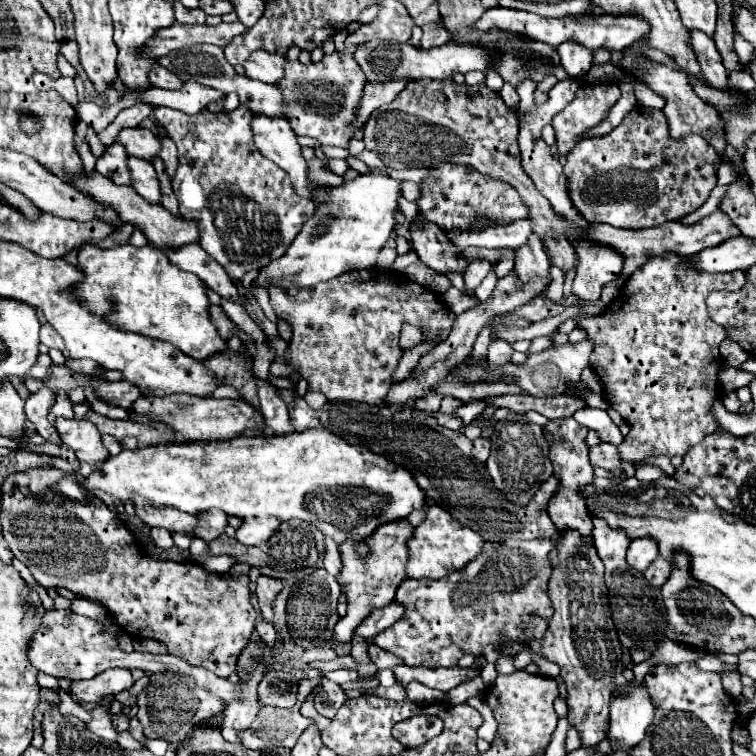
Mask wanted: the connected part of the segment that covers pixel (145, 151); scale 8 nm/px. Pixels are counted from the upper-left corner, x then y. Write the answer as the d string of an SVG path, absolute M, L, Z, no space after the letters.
M148 128L124 130L124 134L120 134L118 142L122 142L126 146L130 156L142 158L146 162L152 162L154 158L158 158L158 154L162 150L160 138L152 130L148 130Z

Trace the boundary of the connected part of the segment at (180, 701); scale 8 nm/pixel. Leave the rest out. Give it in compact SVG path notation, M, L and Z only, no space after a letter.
M166 672L166 674L150 674L148 686L138 694L138 720L144 728L146 738L164 738L166 742L178 744L190 734L192 726L204 718L210 718L218 712L222 712L224 702L212 694L208 694L204 688L196 686L190 678L182 678L178 674Z

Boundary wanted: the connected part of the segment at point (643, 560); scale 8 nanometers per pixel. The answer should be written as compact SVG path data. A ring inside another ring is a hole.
M652 538L632 540L628 546L628 552L626 552L628 564L638 572L644 572L656 560L656 556L658 556L656 554L656 542L652 542Z

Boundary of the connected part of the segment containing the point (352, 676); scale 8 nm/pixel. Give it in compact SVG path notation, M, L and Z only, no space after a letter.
M336 670L336 672L328 672L326 678L336 684L346 684L346 682L358 680L358 672L356 670Z

